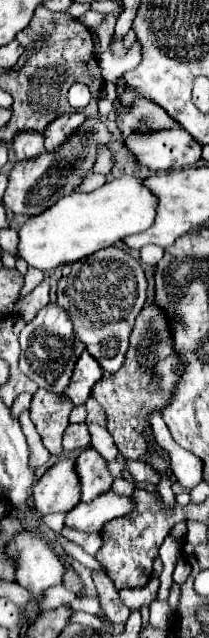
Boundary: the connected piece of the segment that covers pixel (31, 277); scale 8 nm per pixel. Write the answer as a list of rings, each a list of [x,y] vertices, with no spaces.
[[[28,267],[27,273],[24,277],[24,286],[20,291],[18,300],[24,298],[36,286],[38,286],[44,278],[44,273],[36,268]]]

